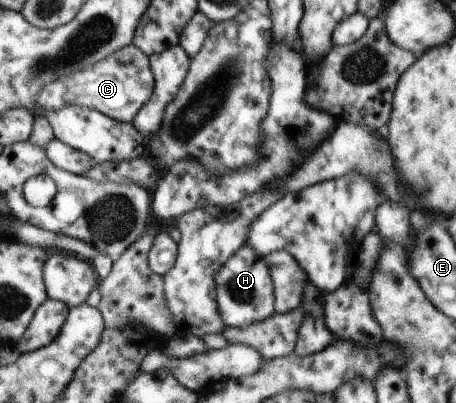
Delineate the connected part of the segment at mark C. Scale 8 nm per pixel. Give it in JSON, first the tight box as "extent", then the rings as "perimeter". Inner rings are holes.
{"extent":[37,43,154,124],"perimeter":[[[131,43],[118,52],[105,57],[98,64],[91,65],[83,71],[75,71],[67,77],[60,77],[58,81],[51,82],[49,87],[41,88],[37,99],[37,114],[58,112],[69,106],[83,106],[84,108],[99,110],[107,117],[115,118],[117,121],[131,124],[137,112],[149,99],[153,88],[154,71],[151,71],[150,56],[143,53],[134,43]]]}

